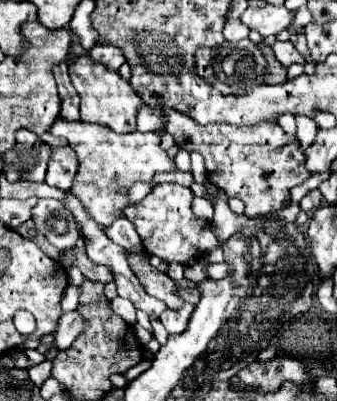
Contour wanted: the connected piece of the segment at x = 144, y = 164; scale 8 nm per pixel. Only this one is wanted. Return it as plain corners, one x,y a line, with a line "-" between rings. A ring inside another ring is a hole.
61,116
53,122
49,132
53,136
65,138
69,146
73,144
79,168
73,178
71,194
77,194
77,198
81,198
81,204
85,210
89,210
89,216
103,228
111,226
115,218
123,216
123,210
129,206
127,192
133,182
151,182
155,172
175,170
175,160
169,158
165,150
161,150
161,138
155,132
117,134
107,126
95,126
83,120
73,122

